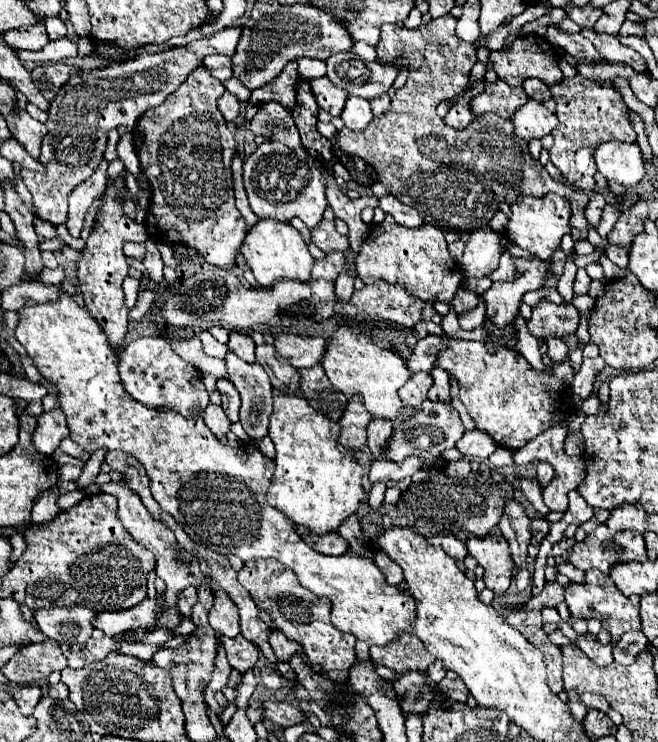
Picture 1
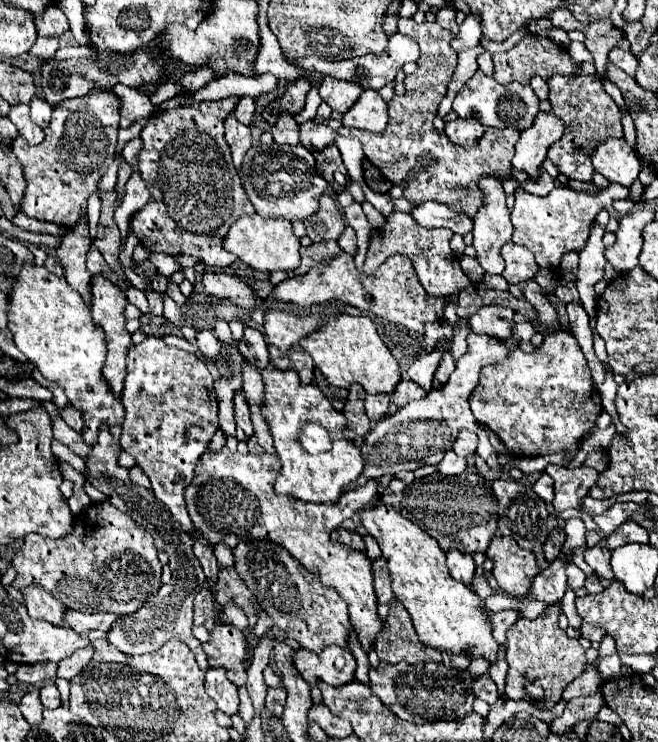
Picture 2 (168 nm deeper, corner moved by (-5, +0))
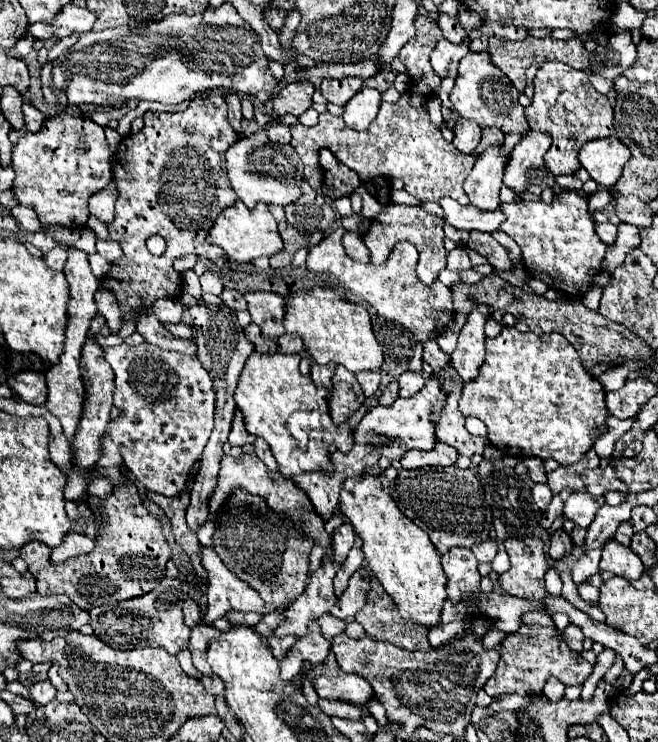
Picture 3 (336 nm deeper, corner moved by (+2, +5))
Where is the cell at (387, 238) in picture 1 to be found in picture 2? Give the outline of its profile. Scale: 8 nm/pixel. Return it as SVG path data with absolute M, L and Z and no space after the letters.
M394 211L386 217L386 225L372 233L370 247L368 247L366 261L364 261L364 273L372 275L378 269L378 265L382 265L390 255L398 253L398 255L406 255L412 261L414 273L418 275L418 279L428 295L432 295L432 297L458 295L460 291L464 291L470 285L470 279L462 271L458 257L452 253L452 249L448 245L450 237L452 237L452 231L448 231L448 229L424 231L424 229L418 229L416 223L412 223L412 217L408 213Z

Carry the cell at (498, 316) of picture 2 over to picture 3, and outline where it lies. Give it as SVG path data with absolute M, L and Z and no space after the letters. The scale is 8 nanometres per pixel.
M477 306L469 314L467 324L459 334L457 350L451 354L451 366L457 370L461 380L467 384L479 376L479 368L485 362L485 332L483 326L489 320L485 306Z

